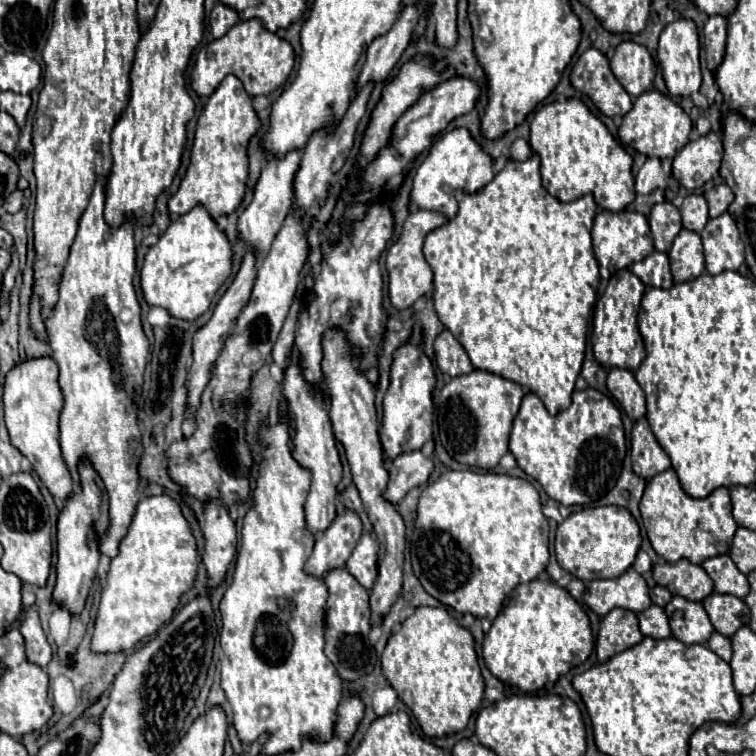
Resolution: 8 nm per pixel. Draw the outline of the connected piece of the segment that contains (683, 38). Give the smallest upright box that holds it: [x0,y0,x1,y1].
[657,19,702,97]

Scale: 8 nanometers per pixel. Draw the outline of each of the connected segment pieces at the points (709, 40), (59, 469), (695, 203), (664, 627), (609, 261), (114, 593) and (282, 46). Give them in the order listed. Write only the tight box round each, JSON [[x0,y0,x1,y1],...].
[[704,15,726,71],[4,357,74,499],[680,195,708,233],[638,605,670,639],[592,211,654,273],[90,495,196,653],[190,19,294,97]]

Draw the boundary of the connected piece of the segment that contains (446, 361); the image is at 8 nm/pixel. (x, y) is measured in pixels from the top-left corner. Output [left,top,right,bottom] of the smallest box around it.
[434,329,474,377]

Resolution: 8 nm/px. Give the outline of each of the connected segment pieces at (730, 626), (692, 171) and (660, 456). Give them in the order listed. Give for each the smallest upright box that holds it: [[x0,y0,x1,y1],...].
[[702,593,750,637],[672,133,724,191],[630,417,670,479]]

